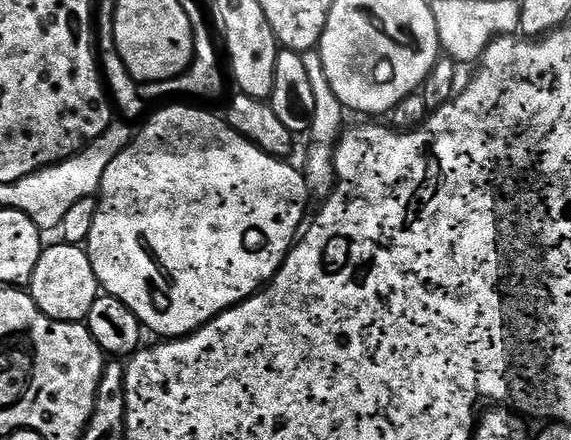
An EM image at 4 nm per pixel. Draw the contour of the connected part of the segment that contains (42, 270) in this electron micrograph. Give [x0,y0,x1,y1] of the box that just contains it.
[30,243,102,323]

